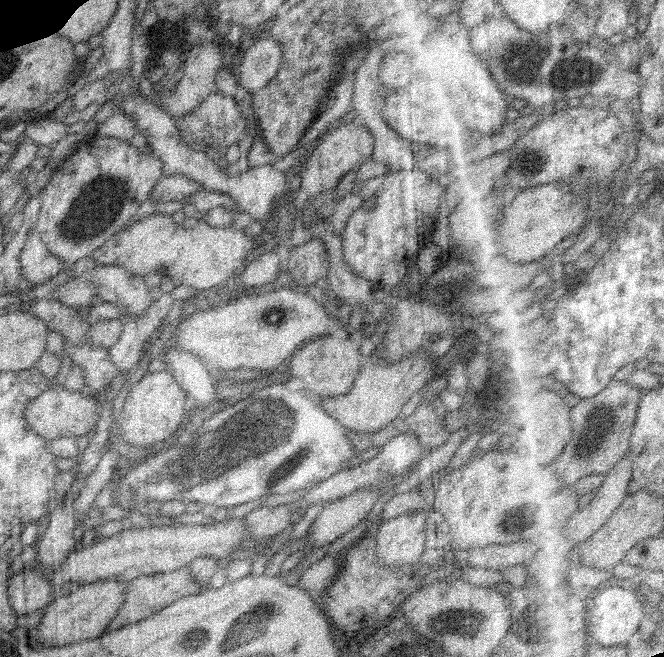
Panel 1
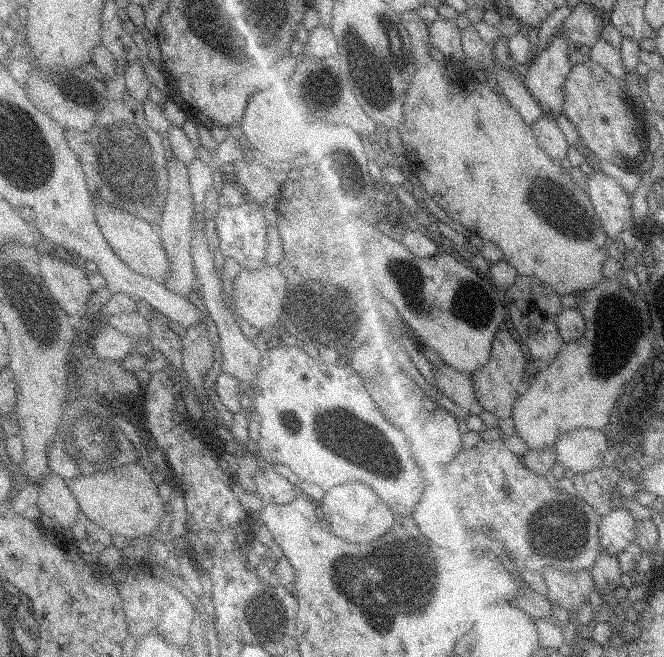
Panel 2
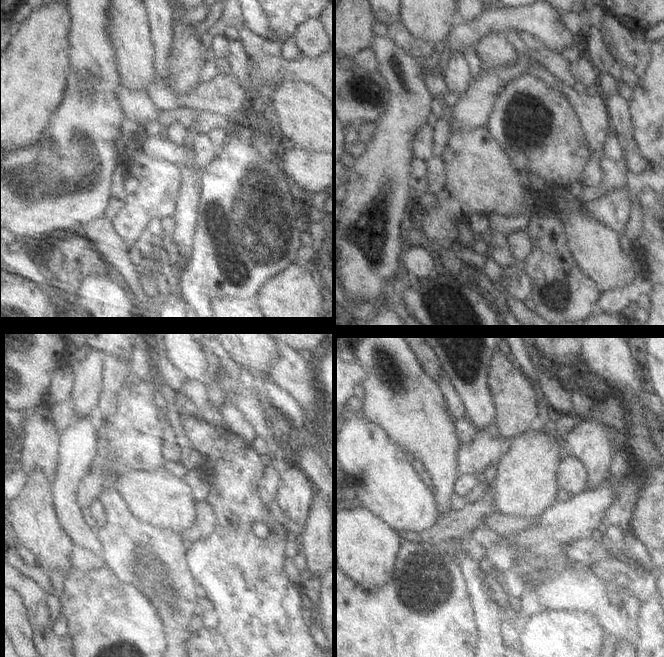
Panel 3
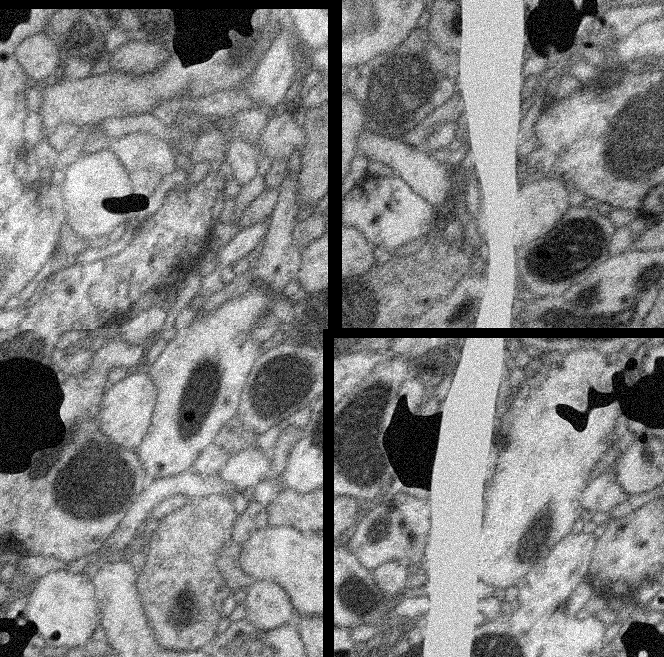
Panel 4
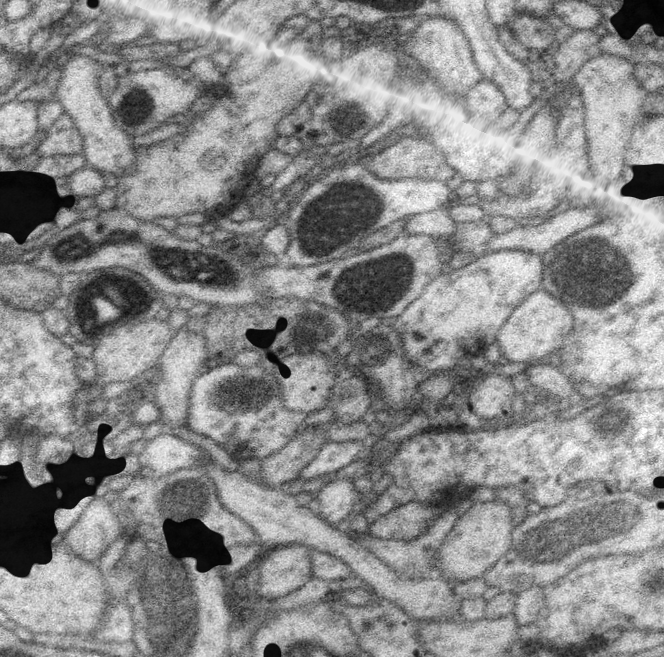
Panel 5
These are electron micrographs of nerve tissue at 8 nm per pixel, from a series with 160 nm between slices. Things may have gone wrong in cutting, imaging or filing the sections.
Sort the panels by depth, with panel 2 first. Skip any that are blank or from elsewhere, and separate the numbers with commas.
2, 4, 5, 3, 1

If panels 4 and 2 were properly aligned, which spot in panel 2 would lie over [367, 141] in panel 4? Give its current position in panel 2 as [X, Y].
[173, 237]

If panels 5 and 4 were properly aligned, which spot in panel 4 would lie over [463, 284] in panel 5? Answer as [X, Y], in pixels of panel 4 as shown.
[200, 423]

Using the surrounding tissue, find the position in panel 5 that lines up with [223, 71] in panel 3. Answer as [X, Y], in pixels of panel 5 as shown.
[82, 414]

